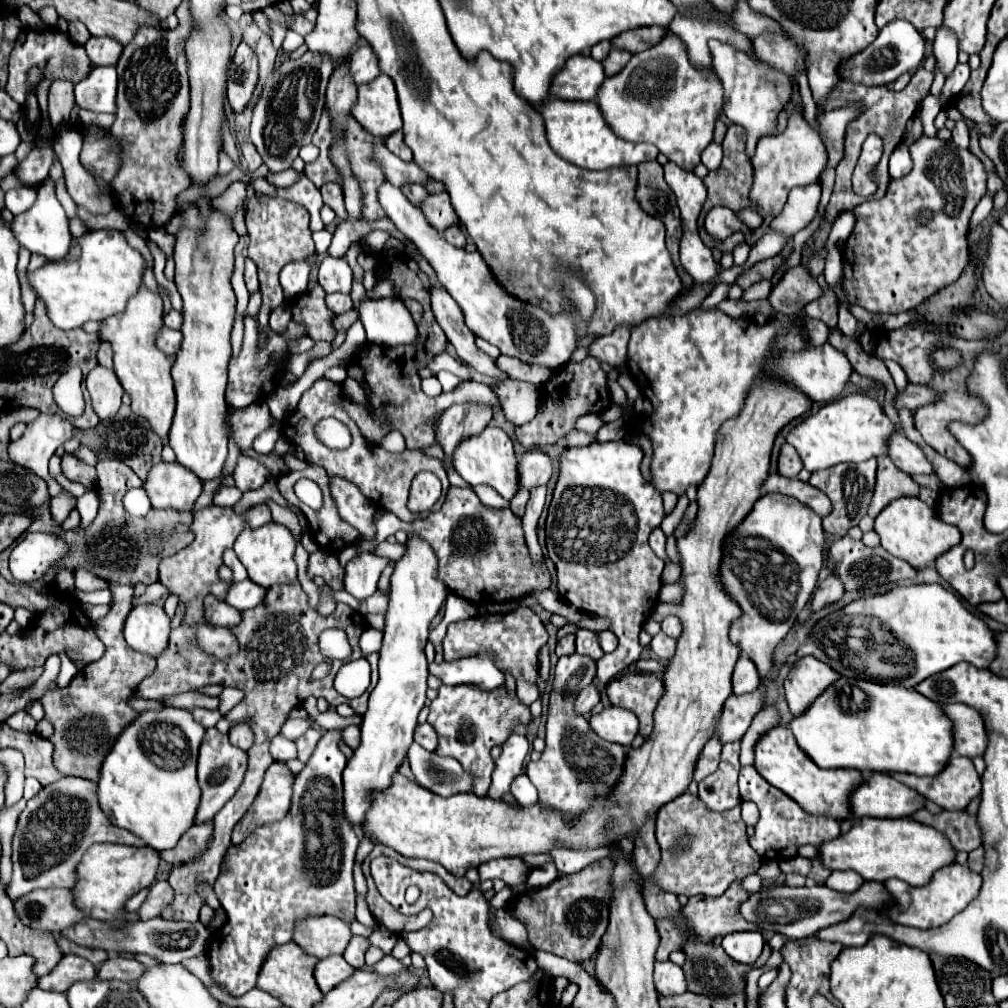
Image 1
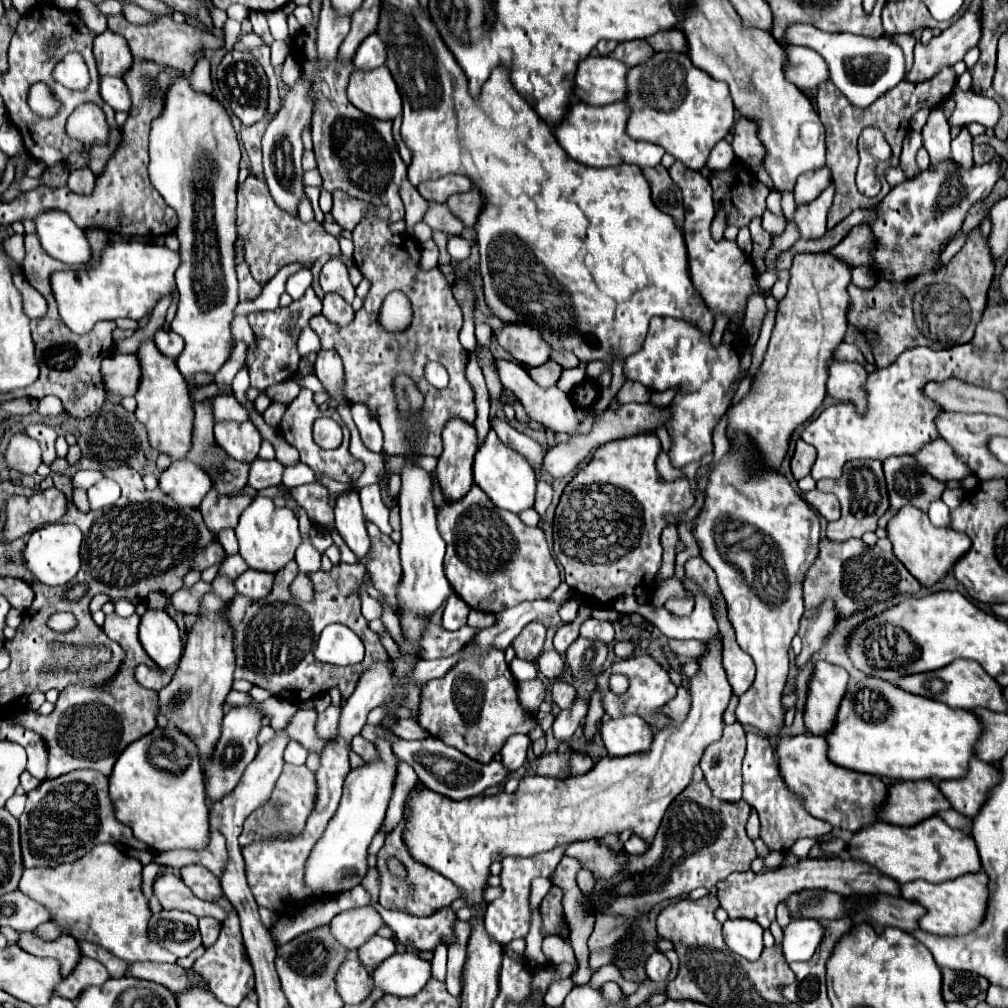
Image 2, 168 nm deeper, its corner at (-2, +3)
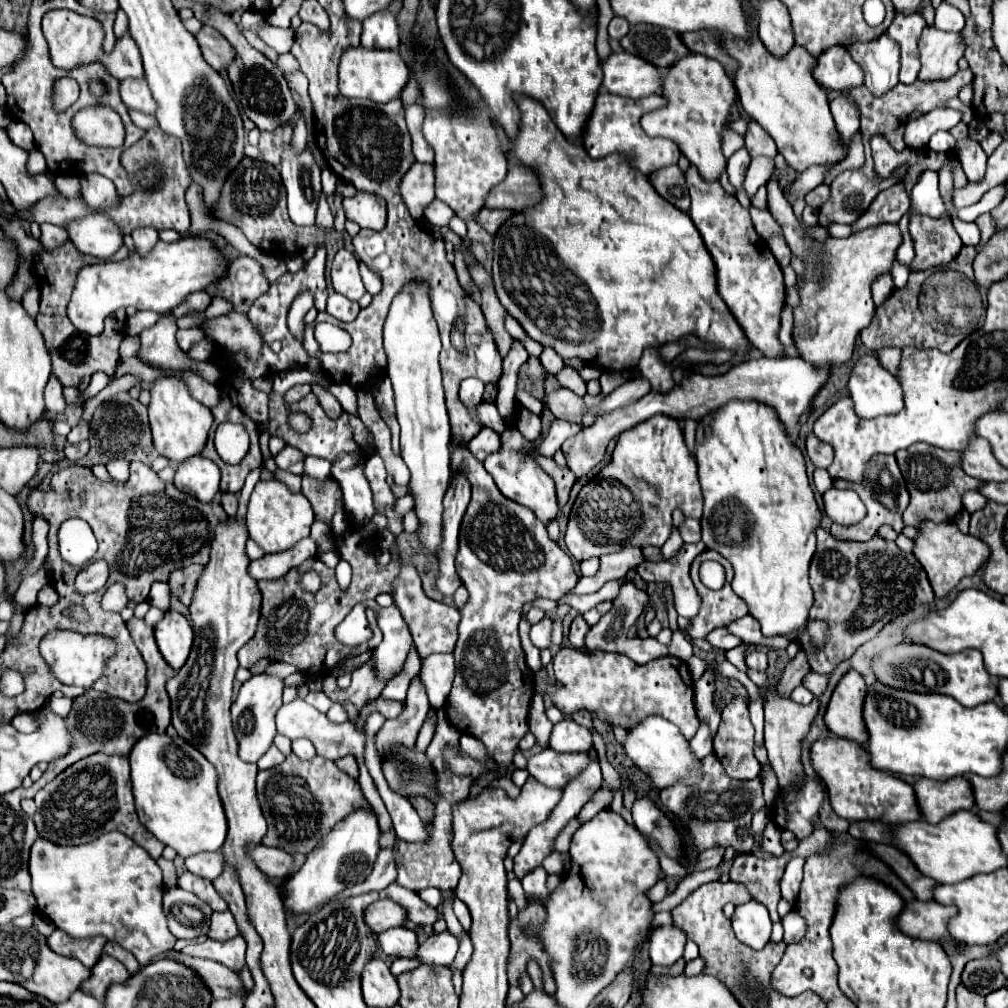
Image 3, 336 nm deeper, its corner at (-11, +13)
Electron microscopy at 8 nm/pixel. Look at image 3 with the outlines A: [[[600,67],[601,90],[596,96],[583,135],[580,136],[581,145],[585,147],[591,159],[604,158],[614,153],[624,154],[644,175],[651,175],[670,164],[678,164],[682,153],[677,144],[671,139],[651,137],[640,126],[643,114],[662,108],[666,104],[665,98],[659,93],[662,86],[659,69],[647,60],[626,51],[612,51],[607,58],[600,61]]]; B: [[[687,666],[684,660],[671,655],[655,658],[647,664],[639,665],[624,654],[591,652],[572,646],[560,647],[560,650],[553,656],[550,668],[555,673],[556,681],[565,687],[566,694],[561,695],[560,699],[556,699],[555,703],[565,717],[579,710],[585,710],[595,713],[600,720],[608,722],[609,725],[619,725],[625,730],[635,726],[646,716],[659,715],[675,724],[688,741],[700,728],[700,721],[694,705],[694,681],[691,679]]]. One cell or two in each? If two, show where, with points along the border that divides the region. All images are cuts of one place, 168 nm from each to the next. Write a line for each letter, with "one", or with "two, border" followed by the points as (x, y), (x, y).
A: two, border (601, 90), (603, 89), (625, 98), (638, 98), (658, 92)
B: one

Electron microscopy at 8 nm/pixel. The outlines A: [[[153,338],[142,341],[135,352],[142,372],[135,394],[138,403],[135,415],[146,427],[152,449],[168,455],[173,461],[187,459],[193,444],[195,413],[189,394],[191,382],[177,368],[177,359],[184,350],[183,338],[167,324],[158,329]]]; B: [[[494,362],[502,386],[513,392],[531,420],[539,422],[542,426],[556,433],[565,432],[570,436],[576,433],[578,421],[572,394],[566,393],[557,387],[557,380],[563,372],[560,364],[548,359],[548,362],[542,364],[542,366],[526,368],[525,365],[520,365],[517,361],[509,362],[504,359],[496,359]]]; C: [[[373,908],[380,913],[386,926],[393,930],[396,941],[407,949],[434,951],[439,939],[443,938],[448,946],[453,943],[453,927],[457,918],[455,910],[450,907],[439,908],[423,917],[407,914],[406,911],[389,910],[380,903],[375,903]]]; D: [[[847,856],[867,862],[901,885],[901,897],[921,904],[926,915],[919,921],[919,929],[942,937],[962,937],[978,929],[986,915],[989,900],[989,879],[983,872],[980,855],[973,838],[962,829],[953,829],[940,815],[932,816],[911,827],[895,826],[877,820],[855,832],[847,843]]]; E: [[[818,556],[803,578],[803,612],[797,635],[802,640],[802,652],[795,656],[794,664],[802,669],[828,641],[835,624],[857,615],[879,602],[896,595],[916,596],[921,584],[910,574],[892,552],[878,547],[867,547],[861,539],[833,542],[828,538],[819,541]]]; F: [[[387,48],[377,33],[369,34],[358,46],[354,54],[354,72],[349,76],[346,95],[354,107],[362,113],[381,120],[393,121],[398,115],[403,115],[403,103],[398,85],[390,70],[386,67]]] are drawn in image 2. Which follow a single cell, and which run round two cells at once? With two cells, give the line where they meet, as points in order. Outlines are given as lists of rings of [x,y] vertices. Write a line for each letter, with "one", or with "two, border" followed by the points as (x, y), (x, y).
A: two, border (153, 340), (155, 347), (160, 352), (176, 361)
B: two, border (526, 368), (529, 375), (542, 387), (556, 385)
C: one
D: two, border (982, 871), (964, 873), (954, 879), (947, 879), (939, 883), (916, 879), (901, 885)
E: two, border (805, 609), (816, 608), (825, 600), (829, 600), (834, 606), (834, 614), (838, 621)
F: two, border (384, 65), (382, 64), (367, 70), (355, 69)

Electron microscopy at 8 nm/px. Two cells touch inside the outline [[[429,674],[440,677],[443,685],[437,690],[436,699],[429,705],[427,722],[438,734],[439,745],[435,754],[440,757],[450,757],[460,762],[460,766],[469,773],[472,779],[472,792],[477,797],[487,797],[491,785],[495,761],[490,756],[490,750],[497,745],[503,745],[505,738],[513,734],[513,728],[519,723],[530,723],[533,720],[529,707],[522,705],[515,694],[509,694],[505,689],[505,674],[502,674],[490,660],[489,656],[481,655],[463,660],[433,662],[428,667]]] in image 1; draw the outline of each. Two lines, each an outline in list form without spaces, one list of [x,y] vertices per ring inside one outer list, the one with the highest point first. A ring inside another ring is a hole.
[[[481,655],[463,660],[433,662],[428,667],[429,674],[440,677],[444,685],[472,685],[480,692],[491,692],[505,683],[502,674],[490,660]]]
[[[502,684],[498,689],[491,692],[480,692],[472,685],[441,685],[437,690],[436,699],[429,705],[427,722],[438,734],[439,745],[435,754],[440,757],[450,757],[460,762],[460,766],[469,773],[472,779],[472,792],[477,797],[487,797],[491,785],[492,772],[495,761],[490,756],[490,750],[497,745],[503,745],[505,738],[513,734],[513,728],[519,723],[530,723],[533,720],[529,707],[522,705],[515,694],[509,694]]]

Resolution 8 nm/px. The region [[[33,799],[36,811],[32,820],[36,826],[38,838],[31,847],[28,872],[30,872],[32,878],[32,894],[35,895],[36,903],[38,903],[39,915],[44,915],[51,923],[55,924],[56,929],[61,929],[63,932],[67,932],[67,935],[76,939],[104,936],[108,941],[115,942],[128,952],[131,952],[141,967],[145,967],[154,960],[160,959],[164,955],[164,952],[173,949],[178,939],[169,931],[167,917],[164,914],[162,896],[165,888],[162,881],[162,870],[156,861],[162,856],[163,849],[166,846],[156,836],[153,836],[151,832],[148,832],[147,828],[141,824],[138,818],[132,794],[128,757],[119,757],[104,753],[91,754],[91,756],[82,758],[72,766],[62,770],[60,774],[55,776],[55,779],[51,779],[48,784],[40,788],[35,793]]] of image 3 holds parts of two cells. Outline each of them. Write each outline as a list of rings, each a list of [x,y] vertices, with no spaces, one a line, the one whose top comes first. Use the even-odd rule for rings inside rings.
[[[91,754],[62,770],[33,798],[36,811],[32,820],[38,837],[56,845],[80,846],[111,831],[118,831],[141,846],[154,860],[166,847],[141,824],[134,804],[128,757]]]
[[[118,831],[107,832],[96,840],[80,846],[64,846],[38,837],[32,844],[28,872],[32,878],[32,894],[38,903],[39,915],[54,923],[56,929],[76,939],[104,936],[131,952],[139,965],[145,967],[160,959],[175,946],[177,938],[169,931],[164,914],[162,896],[165,891],[161,868],[157,861],[130,836]]]

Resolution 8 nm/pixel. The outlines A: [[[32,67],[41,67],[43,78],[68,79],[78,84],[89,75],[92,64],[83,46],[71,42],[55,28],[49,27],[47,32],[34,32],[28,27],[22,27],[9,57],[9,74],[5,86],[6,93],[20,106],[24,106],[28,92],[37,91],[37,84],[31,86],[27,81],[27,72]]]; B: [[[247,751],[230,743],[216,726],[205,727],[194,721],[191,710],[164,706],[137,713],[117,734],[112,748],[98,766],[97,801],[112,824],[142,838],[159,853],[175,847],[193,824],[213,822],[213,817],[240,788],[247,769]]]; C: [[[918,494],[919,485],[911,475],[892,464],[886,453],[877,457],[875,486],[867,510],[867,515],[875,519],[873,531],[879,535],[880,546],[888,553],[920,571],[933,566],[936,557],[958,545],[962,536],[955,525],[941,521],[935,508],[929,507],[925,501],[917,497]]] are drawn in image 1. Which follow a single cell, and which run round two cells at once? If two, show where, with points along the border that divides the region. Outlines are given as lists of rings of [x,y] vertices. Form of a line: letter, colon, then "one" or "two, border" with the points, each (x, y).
A: one
B: two, border (207, 727), (196, 757), (196, 780), (200, 790), (200, 798), (193, 816), (194, 823)
C: two, border (916, 496), (897, 496), (875, 518)

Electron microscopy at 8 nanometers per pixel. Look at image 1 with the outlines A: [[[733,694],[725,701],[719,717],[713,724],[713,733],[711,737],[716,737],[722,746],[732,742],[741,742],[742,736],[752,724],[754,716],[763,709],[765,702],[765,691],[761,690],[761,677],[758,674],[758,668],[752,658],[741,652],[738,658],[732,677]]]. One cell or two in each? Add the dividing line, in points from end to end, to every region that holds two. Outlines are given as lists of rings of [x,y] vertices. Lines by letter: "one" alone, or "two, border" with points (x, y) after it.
A: two, border (760, 688), (742, 695), (733, 694)

